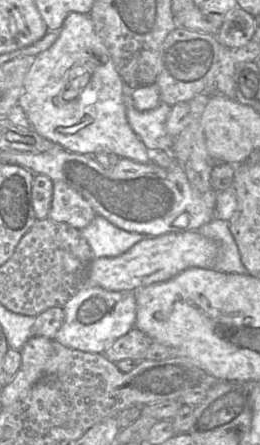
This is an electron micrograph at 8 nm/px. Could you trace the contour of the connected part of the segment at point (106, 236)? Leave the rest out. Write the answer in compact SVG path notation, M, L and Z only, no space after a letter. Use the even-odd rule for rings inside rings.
M96 215L91 223L80 231L94 258L120 256L139 241L156 237L125 231L100 215Z

